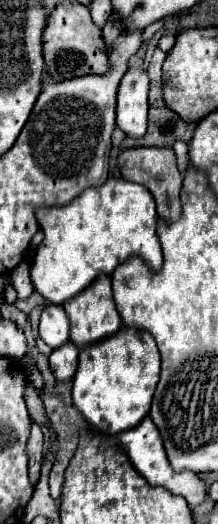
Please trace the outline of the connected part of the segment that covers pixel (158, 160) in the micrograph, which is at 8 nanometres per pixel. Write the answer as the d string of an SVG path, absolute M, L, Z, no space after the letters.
M141 146L141 148L127 148L117 158L121 176L129 182L143 184L157 202L157 214L165 222L175 222L181 216L181 182L183 176L177 170L175 152L171 148L155 148L155 146Z

